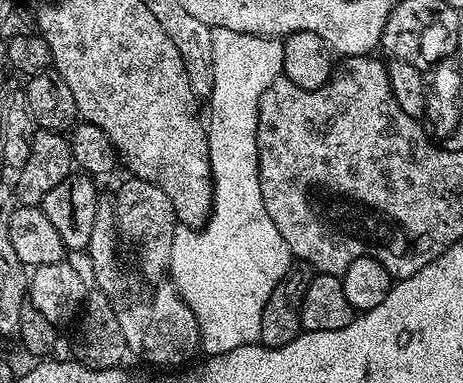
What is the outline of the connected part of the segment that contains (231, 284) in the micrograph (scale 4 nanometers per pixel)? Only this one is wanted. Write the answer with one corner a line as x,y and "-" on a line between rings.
213,29
211,34
211,58
213,59
213,69
215,70
215,86
211,94
207,97
209,104
209,120
207,116
207,135
209,137
209,161
211,162
211,174
213,175
213,210
209,214
209,221
196,230
184,226
178,227
173,234
171,242
171,258
169,259
168,275
171,283
176,288
178,294
191,306
195,318
199,322
201,331
202,353
209,356
218,356
227,350
235,350
239,346
256,344
261,338
261,323
263,322
263,306
267,306
267,298
271,298
271,290
287,274
290,264
294,263
295,257
289,251
287,242
283,242
283,234
279,234
279,229
275,222
271,222
271,214
267,214
267,206
263,206
263,194
261,193
261,183
259,182
259,154
257,153
257,123
259,122
259,102
263,94
283,73
283,43
280,39
271,36
256,36
253,33
239,33
238,30

